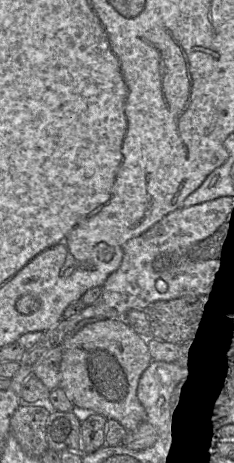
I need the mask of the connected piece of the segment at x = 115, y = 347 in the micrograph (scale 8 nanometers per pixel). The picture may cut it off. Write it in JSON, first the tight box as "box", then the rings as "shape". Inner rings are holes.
{"box":[59,319,152,431],"shape":[[[104,319],[89,323],[62,343],[62,359],[60,362],[61,380],[59,387],[63,389],[74,407],[101,414],[106,419],[117,420],[126,431],[131,431],[146,421],[145,410],[137,398],[137,386],[144,370],[152,361],[147,346],[147,338],[137,334],[125,319]]]}

